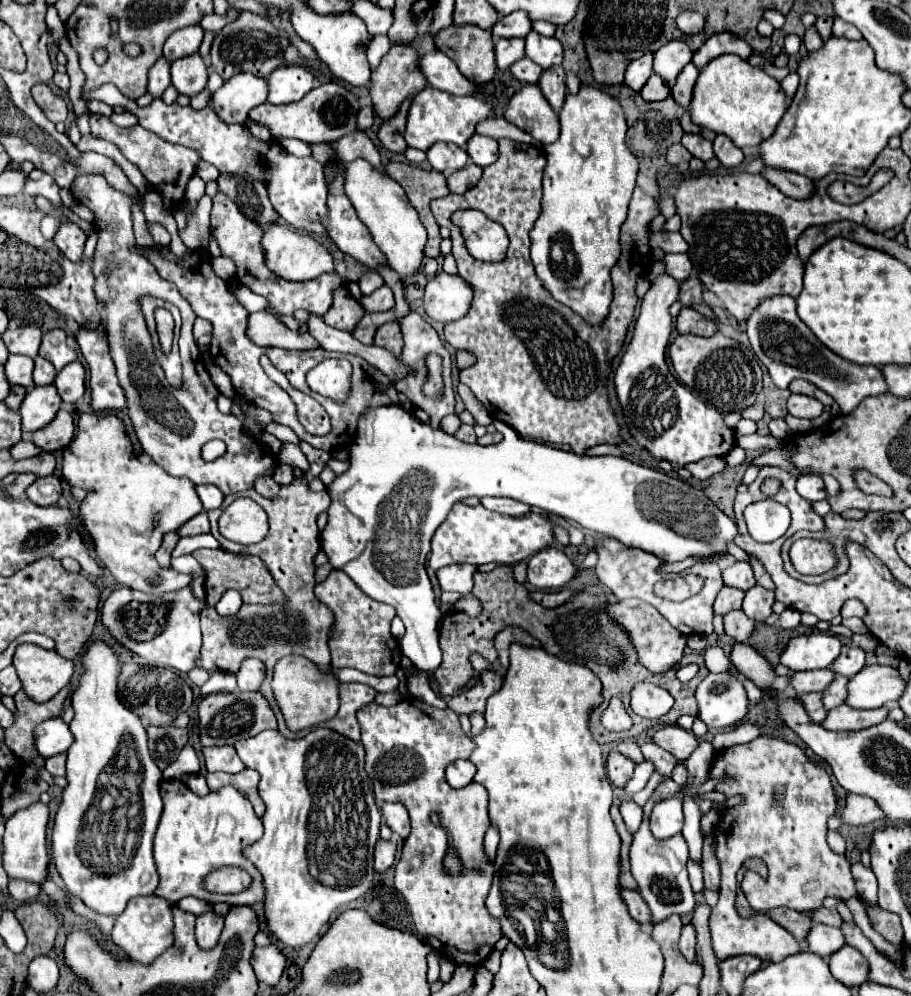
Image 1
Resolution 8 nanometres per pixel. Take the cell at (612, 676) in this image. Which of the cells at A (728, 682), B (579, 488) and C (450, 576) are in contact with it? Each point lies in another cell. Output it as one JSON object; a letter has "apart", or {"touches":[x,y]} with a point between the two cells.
{"A":{"touches":[696,699]},"B":{"touches":[439,646]},"C":{"touches":[473,581]}}

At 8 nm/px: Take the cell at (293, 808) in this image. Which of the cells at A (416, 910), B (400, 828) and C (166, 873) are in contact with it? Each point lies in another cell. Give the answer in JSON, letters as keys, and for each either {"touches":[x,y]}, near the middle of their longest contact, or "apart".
{"A":{"touches":[367,774]},"B":{"touches":[380,812]},"C":{"touches":[253,862]}}

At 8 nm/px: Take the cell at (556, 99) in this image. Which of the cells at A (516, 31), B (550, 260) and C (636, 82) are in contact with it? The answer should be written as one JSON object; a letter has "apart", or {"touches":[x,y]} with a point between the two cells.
{"A":"apart","B":{"touches":[563,103]},"C":"apart"}

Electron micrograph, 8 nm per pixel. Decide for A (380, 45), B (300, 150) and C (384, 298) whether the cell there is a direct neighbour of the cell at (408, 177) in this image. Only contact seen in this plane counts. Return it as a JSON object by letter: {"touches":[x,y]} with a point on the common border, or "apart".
{"A":"apart","B":"apart","C":"apart"}

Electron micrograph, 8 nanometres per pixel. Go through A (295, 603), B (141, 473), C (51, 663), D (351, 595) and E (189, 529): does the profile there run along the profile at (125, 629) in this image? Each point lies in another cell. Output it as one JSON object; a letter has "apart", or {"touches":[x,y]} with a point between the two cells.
{"A":{"touches":[200,633]},"B":{"touches":[152,592]},"C":"apart","D":"apart","E":"apart"}

